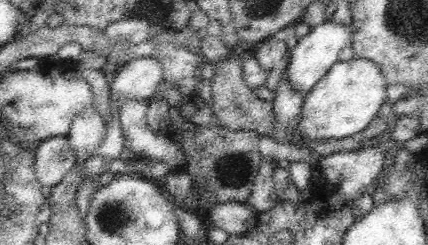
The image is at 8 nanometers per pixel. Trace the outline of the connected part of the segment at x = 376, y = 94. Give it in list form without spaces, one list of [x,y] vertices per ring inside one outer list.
[[[350,57],[348,61],[338,60],[318,79],[318,83],[304,94],[301,117],[297,126],[298,134],[302,141],[294,147],[304,147],[308,142],[325,142],[326,140],[337,140],[365,130],[370,121],[377,115],[382,103],[386,99],[387,83],[384,74],[380,71],[378,64],[367,59],[356,59]]]

